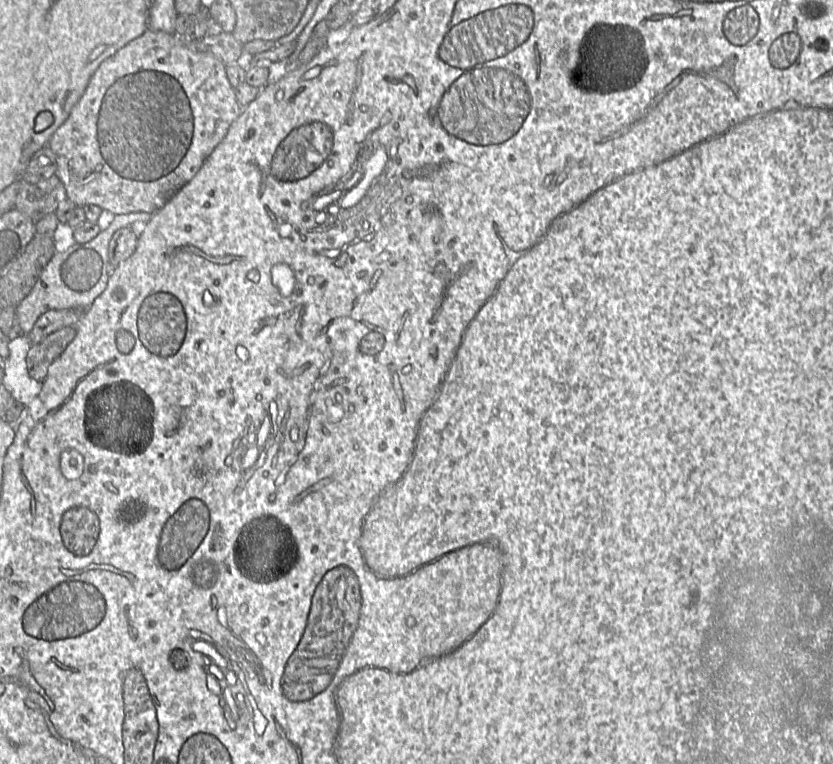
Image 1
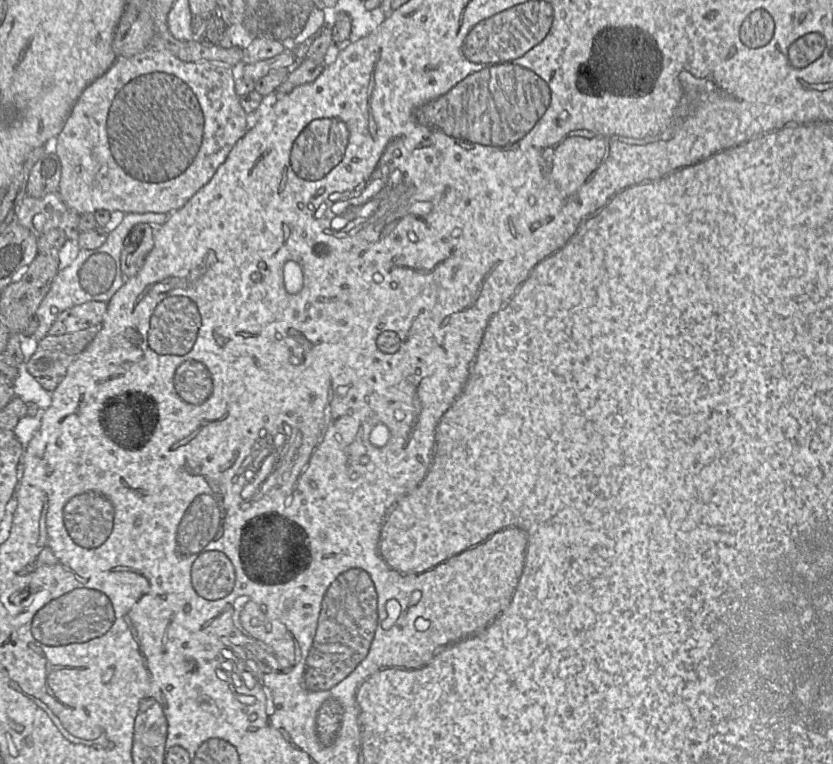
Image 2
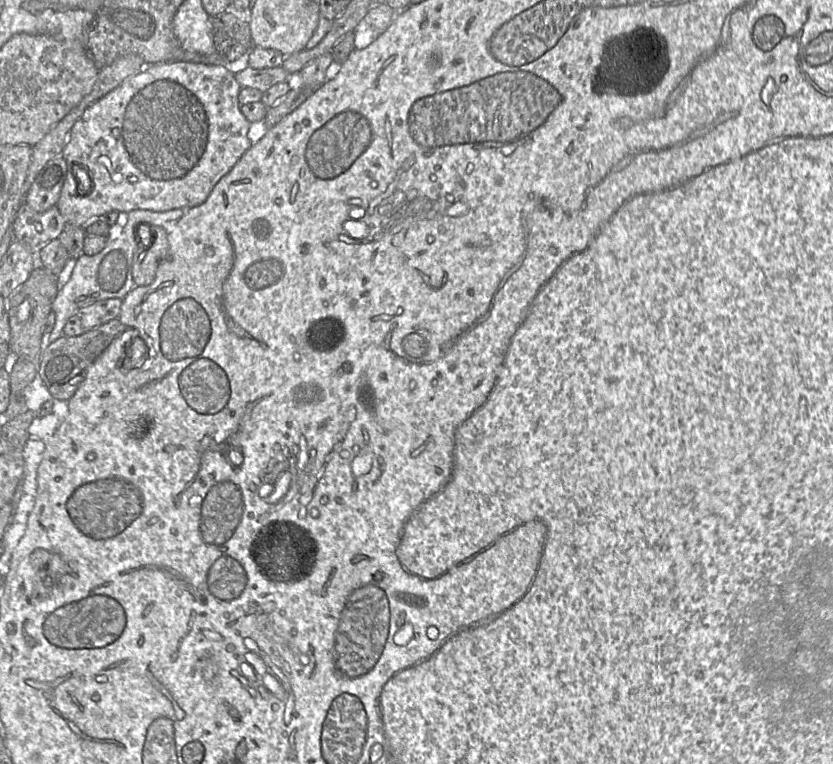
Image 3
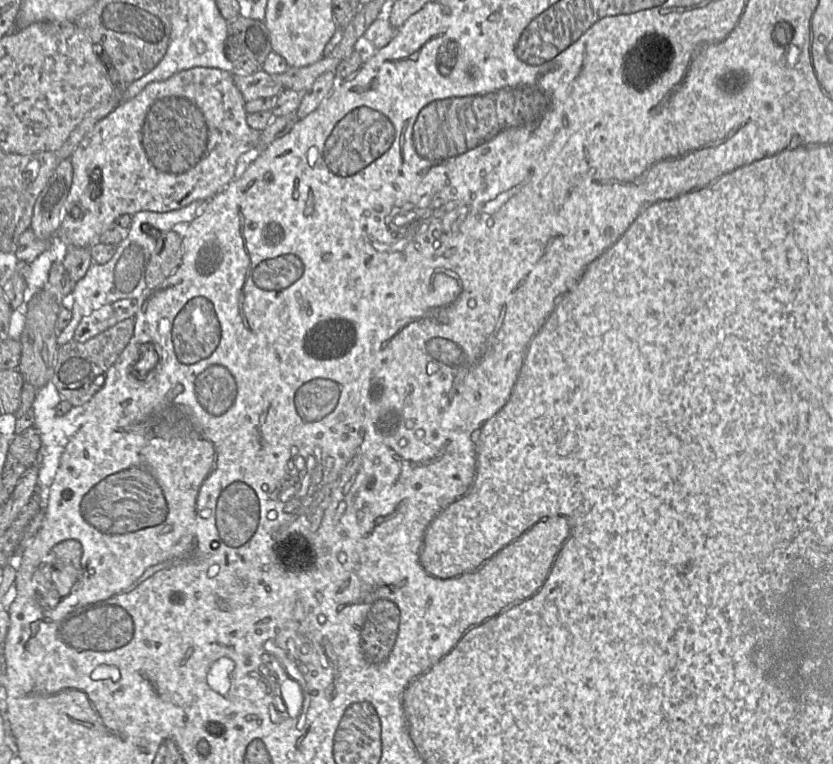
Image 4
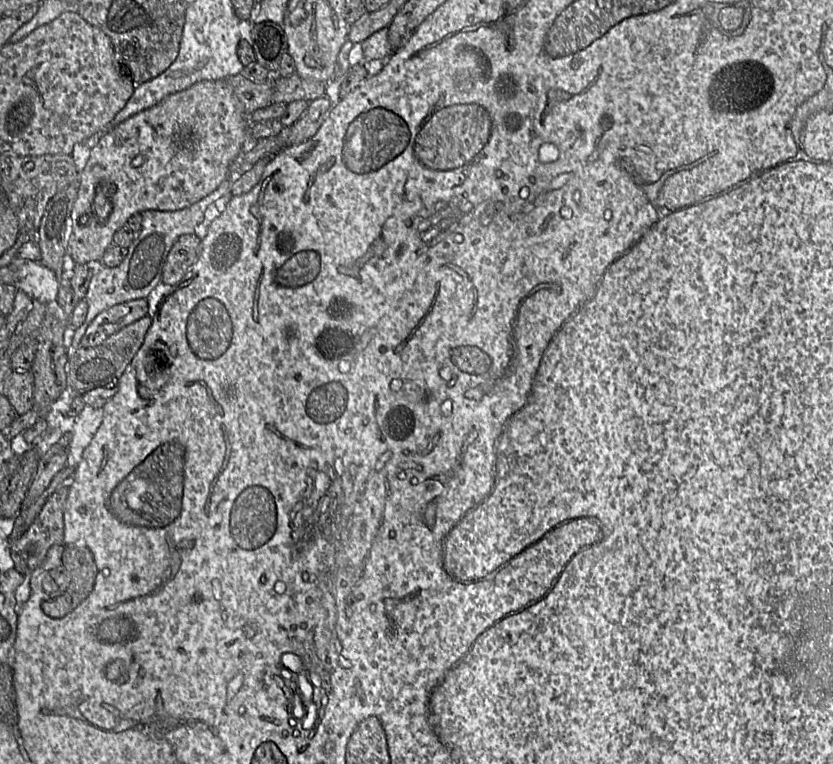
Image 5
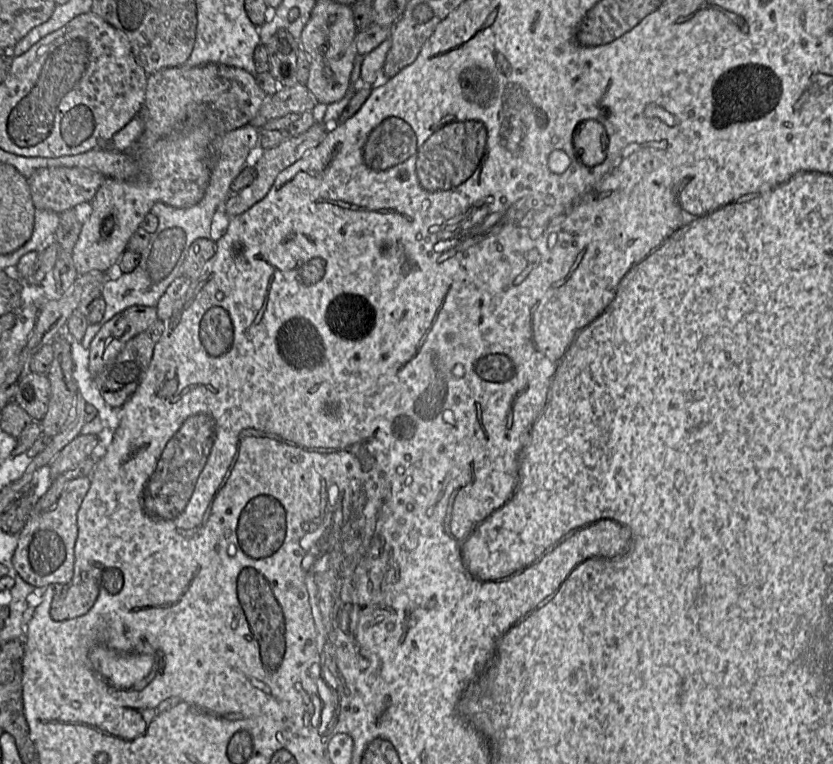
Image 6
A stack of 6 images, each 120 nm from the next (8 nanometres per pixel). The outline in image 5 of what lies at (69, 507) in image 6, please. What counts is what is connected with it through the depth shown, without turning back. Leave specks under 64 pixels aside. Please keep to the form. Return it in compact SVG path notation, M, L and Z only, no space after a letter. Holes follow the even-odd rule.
M62 484L46 501L27 531L11 544L14 567L24 576L38 568L53 545L64 545L64 510L69 484Z

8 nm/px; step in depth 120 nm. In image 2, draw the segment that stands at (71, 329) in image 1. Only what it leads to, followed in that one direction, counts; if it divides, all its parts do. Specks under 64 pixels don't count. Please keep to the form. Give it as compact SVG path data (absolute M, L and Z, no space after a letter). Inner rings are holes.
M101 323L76 332L39 340L27 369L47 391L53 392L65 377L68 367L96 337Z

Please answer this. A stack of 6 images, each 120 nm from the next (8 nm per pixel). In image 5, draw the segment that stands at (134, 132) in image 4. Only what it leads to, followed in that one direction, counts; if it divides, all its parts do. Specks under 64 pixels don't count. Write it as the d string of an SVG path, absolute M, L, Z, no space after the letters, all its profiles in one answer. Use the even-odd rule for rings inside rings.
M225 80L201 81L186 90L174 93L164 98L157 105L129 117L113 129L104 131L98 142L91 148L90 157L84 169L80 172L80 183L76 200L73 205L71 217L72 227L67 243L67 253L77 264L88 264L95 261L102 261L102 257L109 246L113 244L113 236L122 228L128 219L135 213L146 210L176 211L198 202L208 194L212 193L219 185L232 175L236 163L241 159L249 142L250 119L244 113L241 103L235 98L231 87Z

